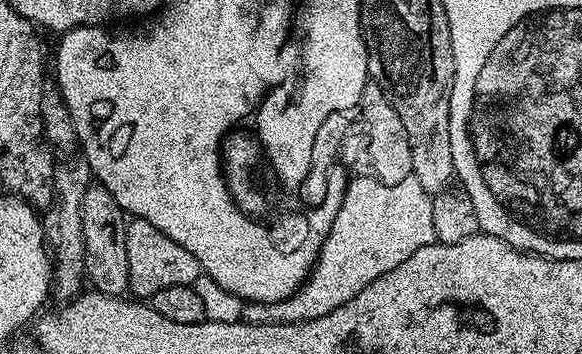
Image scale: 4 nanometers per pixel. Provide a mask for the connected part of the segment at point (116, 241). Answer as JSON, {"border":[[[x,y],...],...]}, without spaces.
{"border":[[[99,183],[89,185],[86,199],[82,201],[82,239],[84,240],[84,272],[91,288],[108,297],[118,297],[129,292],[130,258],[126,256],[128,221],[124,209]]]}

